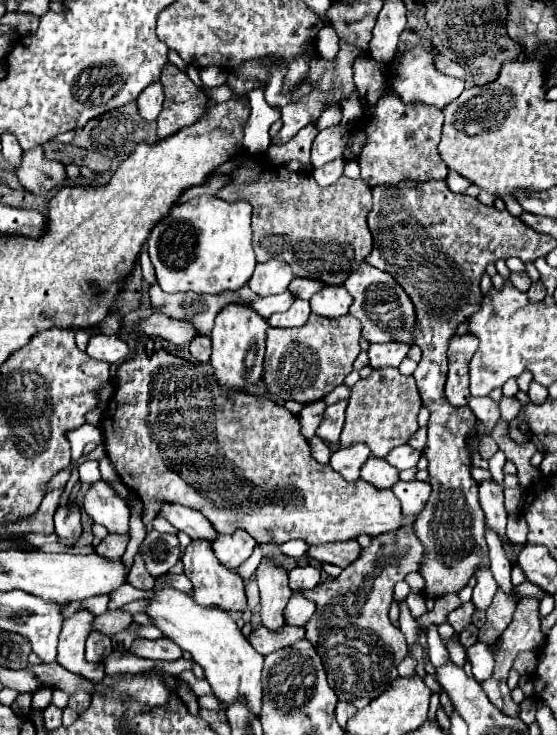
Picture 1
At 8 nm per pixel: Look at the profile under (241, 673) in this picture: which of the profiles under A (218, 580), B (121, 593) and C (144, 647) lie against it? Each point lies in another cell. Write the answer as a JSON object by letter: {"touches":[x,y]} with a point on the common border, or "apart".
{"A":{"touches":[197,602]},"B":{"touches":[152,595]},"C":{"touches":[174,642]}}

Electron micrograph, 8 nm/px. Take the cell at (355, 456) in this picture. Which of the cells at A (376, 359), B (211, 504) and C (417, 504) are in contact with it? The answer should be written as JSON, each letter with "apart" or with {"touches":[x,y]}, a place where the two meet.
{"A":"apart","B":{"touches":[341,474]},"C":"apart"}

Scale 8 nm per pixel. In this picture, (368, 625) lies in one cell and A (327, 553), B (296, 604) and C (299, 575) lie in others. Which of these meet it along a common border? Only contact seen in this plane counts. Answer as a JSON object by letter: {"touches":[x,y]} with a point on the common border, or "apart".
{"A":{"touches":[357,556]},"B":{"touches":[314,604]},"C":{"touches":[311,589]}}

